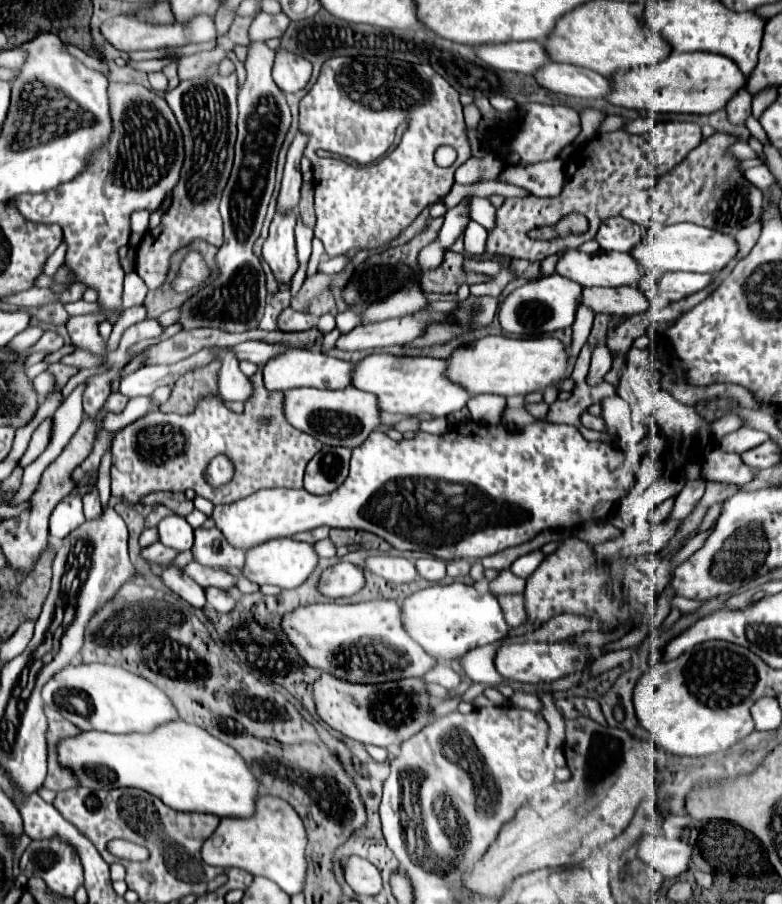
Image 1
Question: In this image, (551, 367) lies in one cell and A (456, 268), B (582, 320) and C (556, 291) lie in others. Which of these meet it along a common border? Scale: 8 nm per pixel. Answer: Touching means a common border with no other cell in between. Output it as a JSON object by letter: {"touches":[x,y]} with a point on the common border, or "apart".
{"A":"apart","B":{"touches":[569,357]},"C":{"touches":[525,337]}}

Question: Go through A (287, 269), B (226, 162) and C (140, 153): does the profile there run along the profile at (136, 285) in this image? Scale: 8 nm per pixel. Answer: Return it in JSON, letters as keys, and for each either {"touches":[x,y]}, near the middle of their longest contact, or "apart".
{"A":"apart","B":{"touches":[141,278]},"C":{"touches":[122,290]}}

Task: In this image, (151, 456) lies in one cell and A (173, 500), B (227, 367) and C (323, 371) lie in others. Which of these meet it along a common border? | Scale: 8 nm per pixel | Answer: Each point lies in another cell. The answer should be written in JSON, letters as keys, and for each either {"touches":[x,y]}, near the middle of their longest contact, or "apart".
{"A":{"touches":[162,491]},"B":{"touches":[253,390]},"C":{"touches":[265,385]}}

